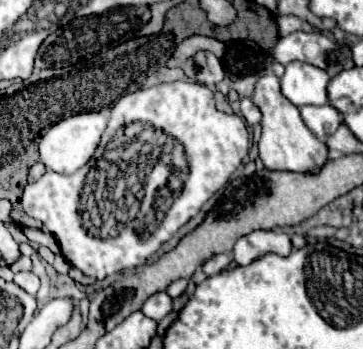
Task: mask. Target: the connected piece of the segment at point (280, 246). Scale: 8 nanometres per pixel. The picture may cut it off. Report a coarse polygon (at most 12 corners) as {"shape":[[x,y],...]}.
{"shape":[[253,231],[233,249],[237,265],[263,253],[291,253],[291,239],[279,231]]}

